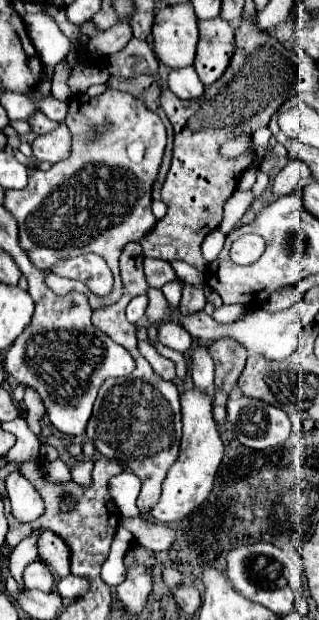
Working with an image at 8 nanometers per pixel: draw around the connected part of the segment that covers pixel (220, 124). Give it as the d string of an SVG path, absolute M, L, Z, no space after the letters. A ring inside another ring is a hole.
M245 17L235 31L235 51L229 61L229 69L221 75L221 79L205 87L201 99L183 101L161 85L161 107L173 123L175 141L171 169L161 191L167 215L139 241L145 257L159 259L167 253L169 259L165 261L181 259L197 271L207 269L201 255L201 243L213 229L219 227L225 201L237 189L249 161L253 161L247 153L237 159L221 157L221 141L229 141L233 133L255 133L257 129L267 127L271 115L287 99L303 91L303 81L297 81L299 71L287 69L289 63L289 51L275 37L261 31L255 17Z

